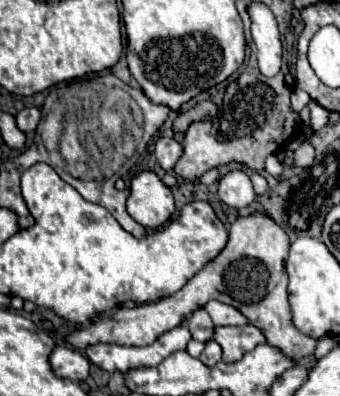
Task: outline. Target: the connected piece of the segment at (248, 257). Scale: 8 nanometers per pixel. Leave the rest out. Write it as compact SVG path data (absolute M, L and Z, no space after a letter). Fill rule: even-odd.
M263 214L239 216L231 224L229 242L223 248L223 252L215 260L211 260L201 272L197 272L179 292L151 304L139 304L133 308L125 306L115 308L113 312L95 318L87 328L85 326L73 328L65 336L65 342L77 350L85 350L87 346L99 342L119 346L147 346L155 342L163 332L181 326L195 310L203 308L209 300L219 300L239 308L245 314L245 318L263 332L265 342L269 346L281 350L293 362L301 362L315 352L317 340L301 334L291 324L291 312L287 302L287 272L285 272L287 254L289 254L289 238L273 220L269 220ZM233 290L263 290L263 296L257 302L239 300L233 296Z

